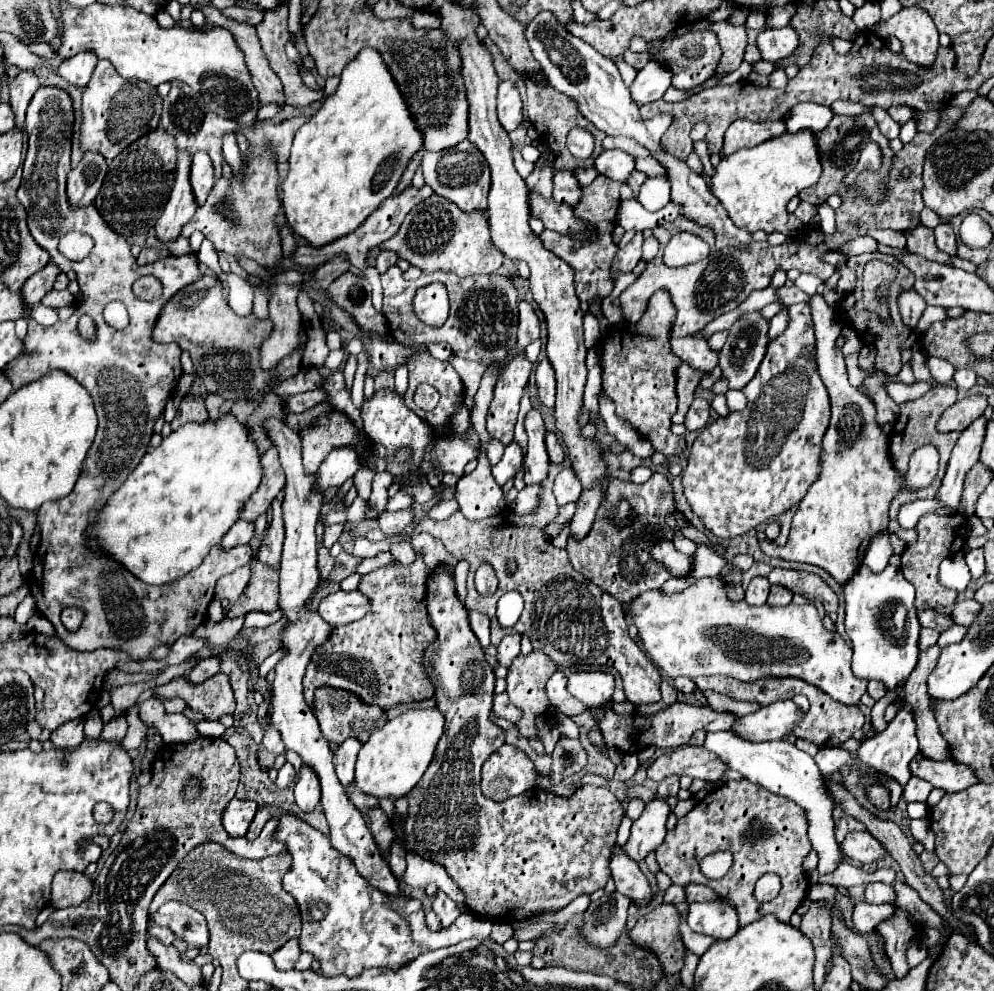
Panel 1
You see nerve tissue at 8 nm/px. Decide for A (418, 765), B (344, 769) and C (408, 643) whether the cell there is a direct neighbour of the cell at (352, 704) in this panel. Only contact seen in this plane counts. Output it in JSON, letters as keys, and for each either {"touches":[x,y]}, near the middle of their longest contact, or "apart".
{"A":{"touches":[374,731]},"B":{"touches":[349,738]},"C":{"touches":[347,690]}}

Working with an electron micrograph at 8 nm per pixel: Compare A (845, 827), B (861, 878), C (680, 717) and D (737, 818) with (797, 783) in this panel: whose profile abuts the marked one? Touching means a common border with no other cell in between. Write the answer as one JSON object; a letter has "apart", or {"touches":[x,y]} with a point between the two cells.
{"A":{"touches":[835,834]},"B":{"touches":[827,873]},"C":{"touches":[719,730]},"D":{"touches":[788,798]}}

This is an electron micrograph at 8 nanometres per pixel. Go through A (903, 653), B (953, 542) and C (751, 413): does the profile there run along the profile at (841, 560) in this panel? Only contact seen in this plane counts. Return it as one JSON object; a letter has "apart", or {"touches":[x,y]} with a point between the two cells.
{"A":{"touches":[854,575]},"B":"apart","C":{"touches":[828,396]}}

